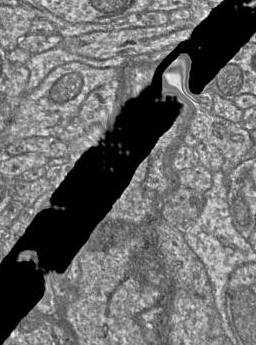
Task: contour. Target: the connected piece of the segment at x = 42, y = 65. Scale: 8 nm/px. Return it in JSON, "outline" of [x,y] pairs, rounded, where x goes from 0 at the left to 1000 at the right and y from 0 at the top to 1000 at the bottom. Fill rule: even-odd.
{"outline":[[[219,136],[168,154],[121,159],[98,188],[113,203],[102,272],[117,272],[148,255],[207,200],[285,177],[316,180],[316,162],[277,154],[246,136]]]}

